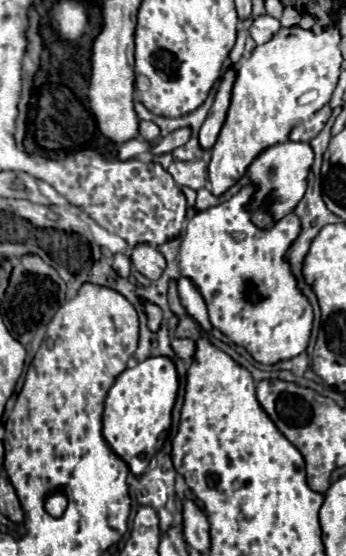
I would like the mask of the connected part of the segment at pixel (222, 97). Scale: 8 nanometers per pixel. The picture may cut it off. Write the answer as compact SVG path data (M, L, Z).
M228 67L222 75L222 81L220 81L220 87L216 91L216 99L214 99L214 105L200 129L200 145L204 149L212 149L212 145L216 143L218 139L218 133L224 125L224 119L226 119L226 113L228 113L228 107L230 107L230 97L232 97L232 85L234 85L234 79L236 79L236 69L234 67Z

